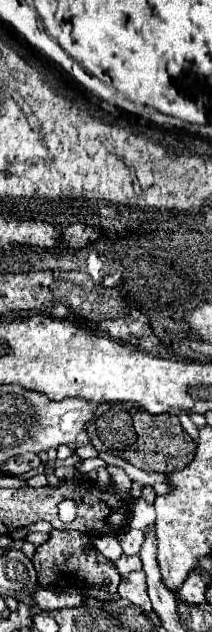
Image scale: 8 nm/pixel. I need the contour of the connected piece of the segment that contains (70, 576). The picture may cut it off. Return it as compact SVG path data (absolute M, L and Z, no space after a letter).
M51 530L51 538L45 544L37 546L33 566L37 570L37 584L51 590L75 590L87 594L91 588L99 588L109 594L117 594L117 586L121 580L115 564L93 548L91 536L75 530Z

